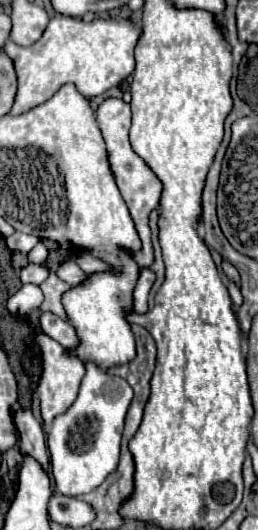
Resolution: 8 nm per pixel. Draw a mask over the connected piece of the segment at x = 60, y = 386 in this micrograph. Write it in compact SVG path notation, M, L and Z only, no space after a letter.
M41 331L35 333L33 341L41 351L41 367L43 367L39 387L37 387L39 399L41 399L41 417L47 425L51 425L53 419L57 415L63 415L73 405L73 401L77 399L79 385L81 385L81 379L85 375L85 365L75 355L67 355L65 347L61 347L55 339L51 339L49 335L45 335Z

